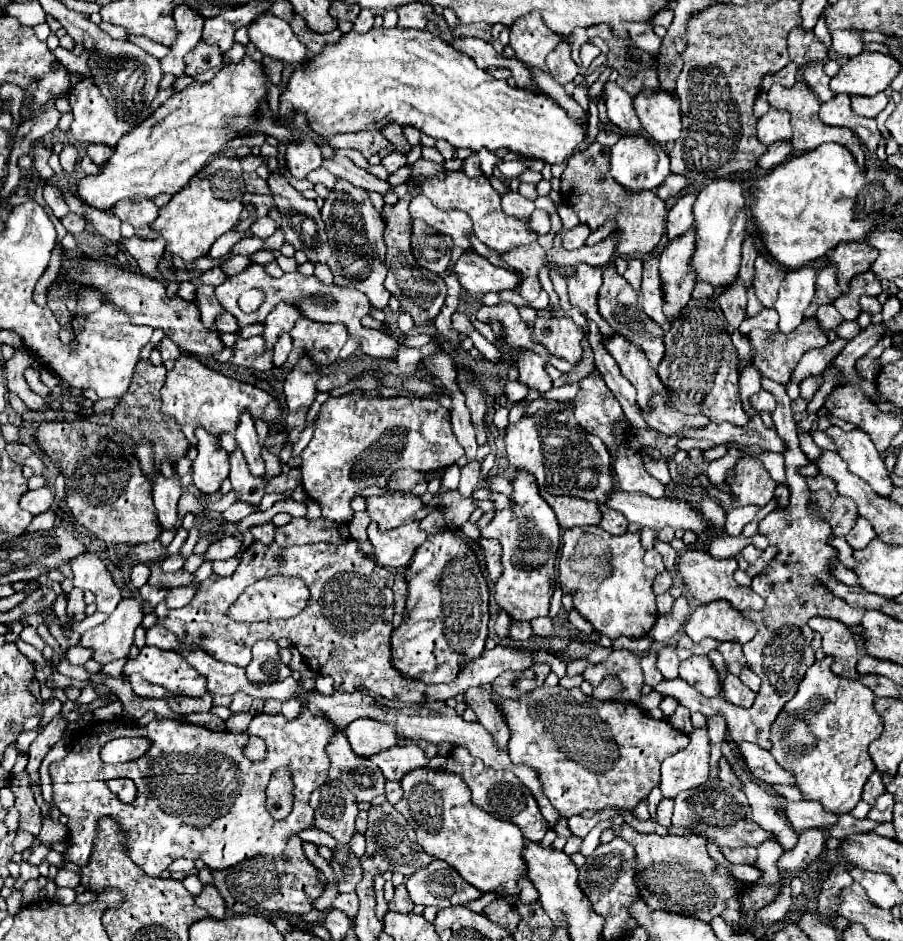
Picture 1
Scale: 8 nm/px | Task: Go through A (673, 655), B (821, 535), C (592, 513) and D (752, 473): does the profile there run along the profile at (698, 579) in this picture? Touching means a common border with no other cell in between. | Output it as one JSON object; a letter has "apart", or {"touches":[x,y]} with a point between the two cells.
{"A":"apart","B":{"touches":[760,597]},"C":"apart","D":"apart"}

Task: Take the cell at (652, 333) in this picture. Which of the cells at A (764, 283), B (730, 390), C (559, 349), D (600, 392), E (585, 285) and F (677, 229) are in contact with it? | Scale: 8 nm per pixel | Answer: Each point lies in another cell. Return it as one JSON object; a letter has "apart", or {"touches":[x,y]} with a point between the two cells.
{"A":"apart","B":{"touches":[664,352]},"C":"apart","D":"apart","E":{"touches":[597,304]},"F":"apart"}

